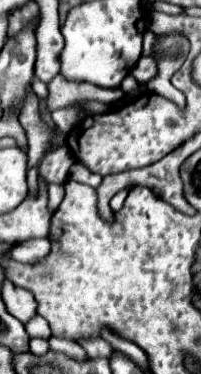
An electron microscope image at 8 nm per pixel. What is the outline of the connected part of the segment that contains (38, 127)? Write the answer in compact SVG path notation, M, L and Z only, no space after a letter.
M29 91L19 114L19 122L23 130L27 132L29 140L29 152L27 170L37 166L49 148L49 138L51 138L51 128L41 120L39 110L37 110L37 96Z

